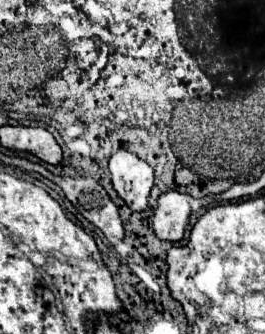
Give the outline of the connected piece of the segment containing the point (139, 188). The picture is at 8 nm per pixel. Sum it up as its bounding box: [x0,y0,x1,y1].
[109,149,153,211]

